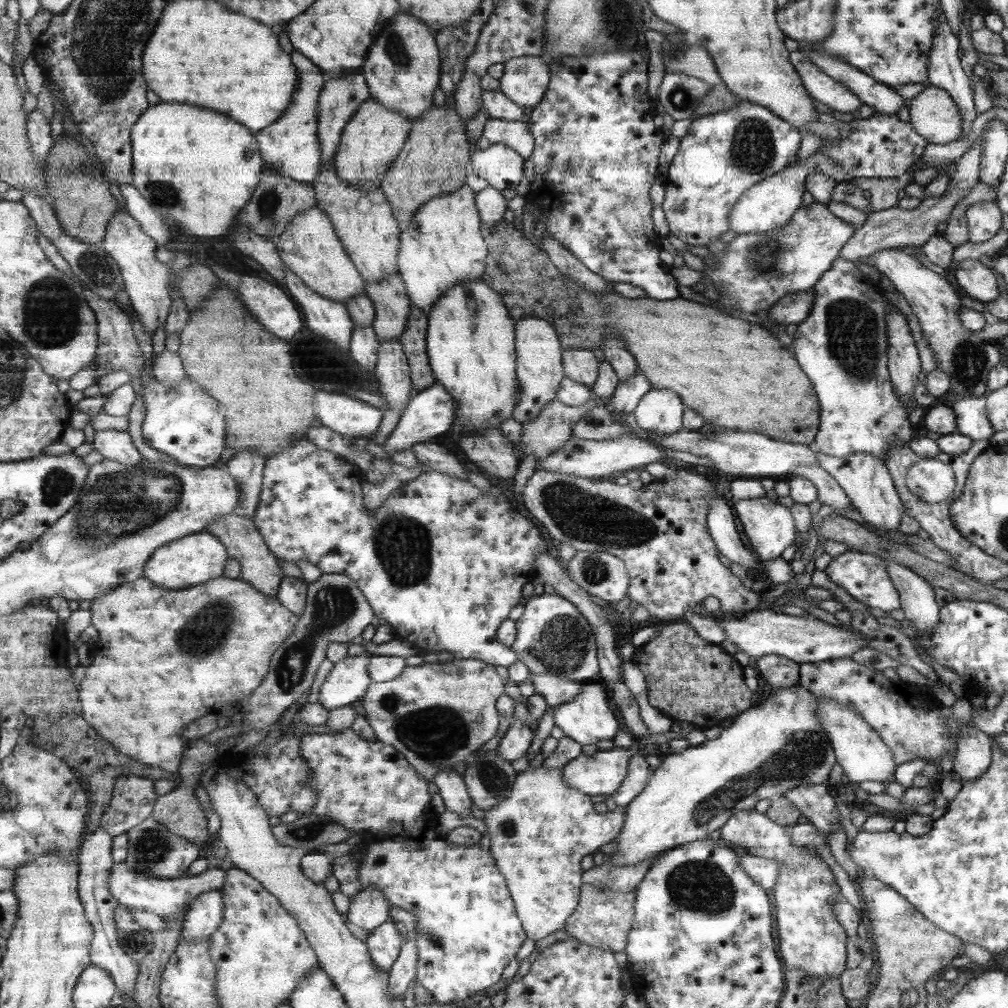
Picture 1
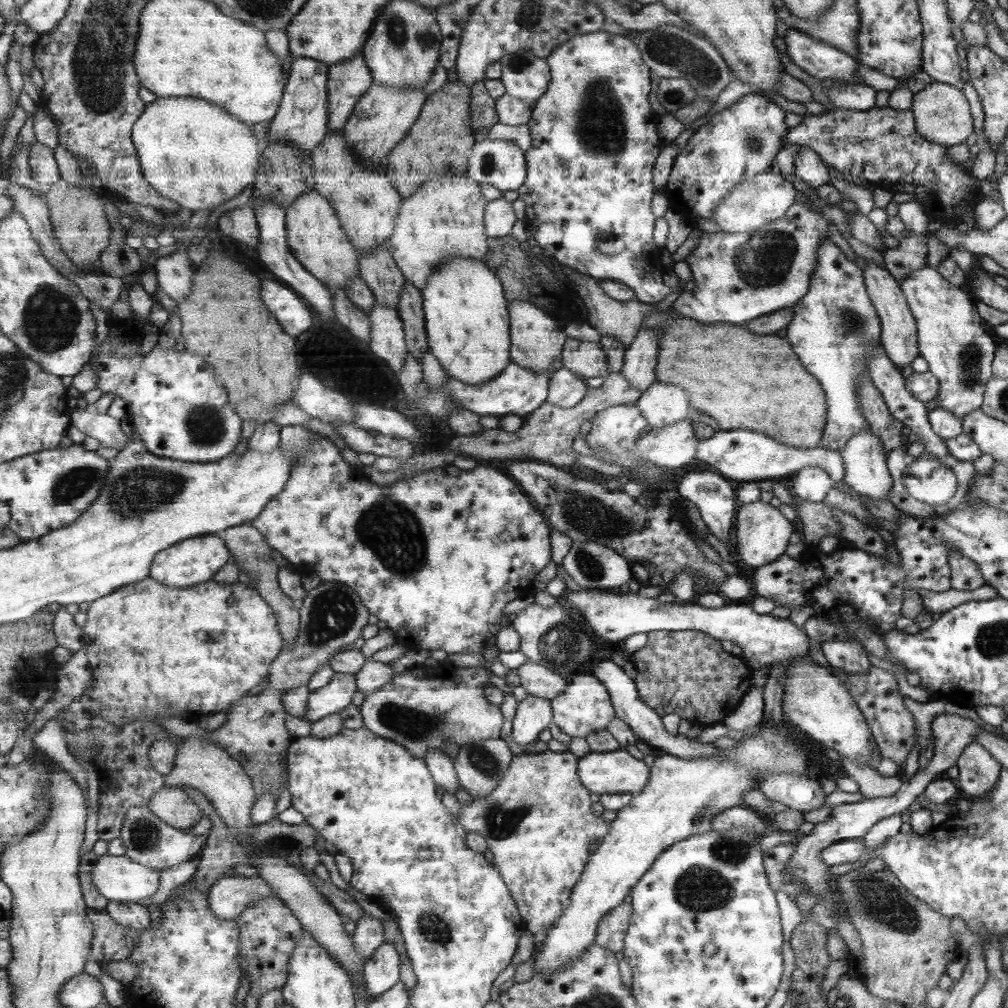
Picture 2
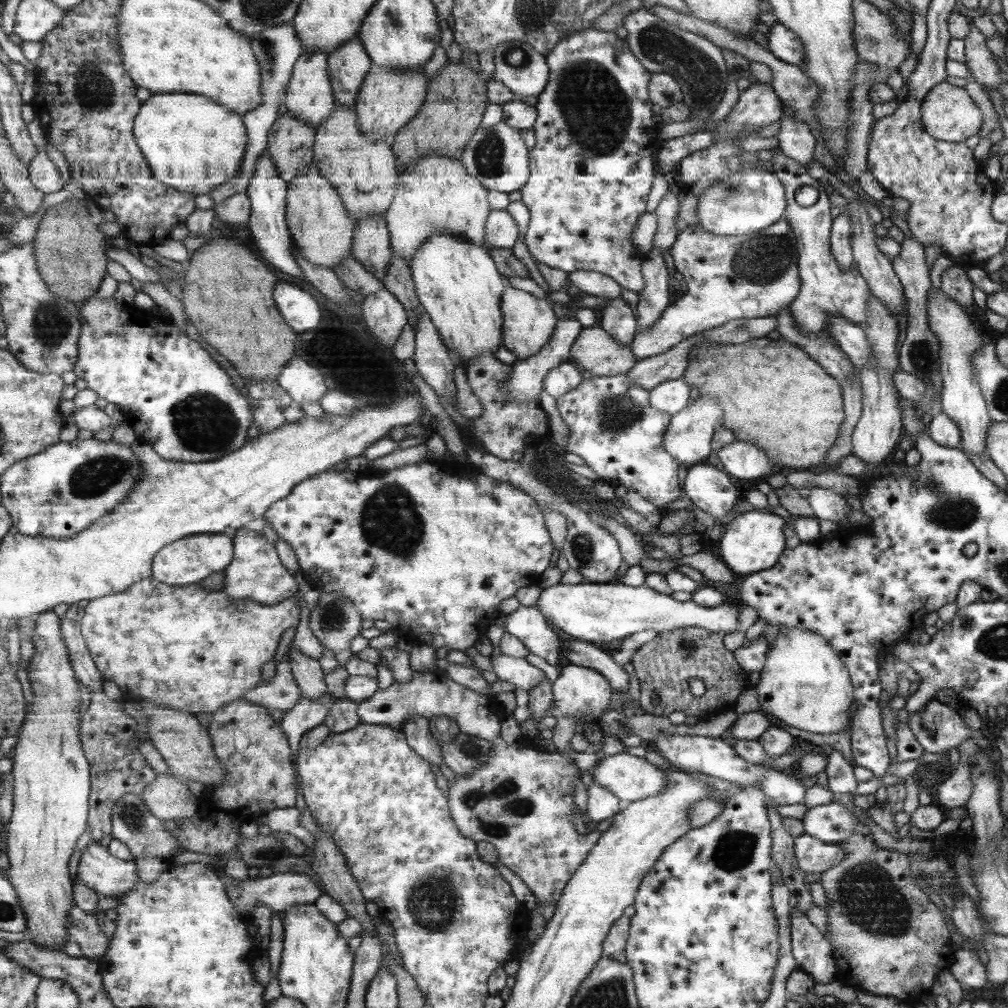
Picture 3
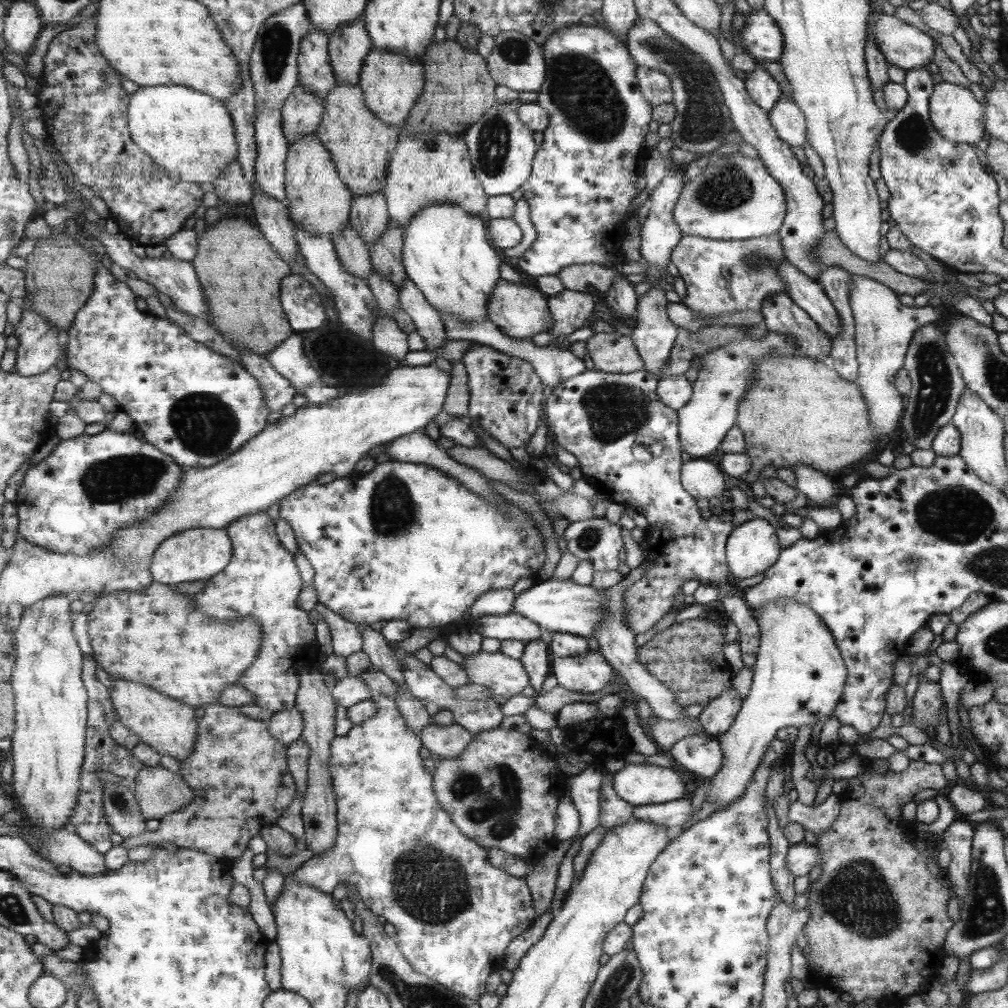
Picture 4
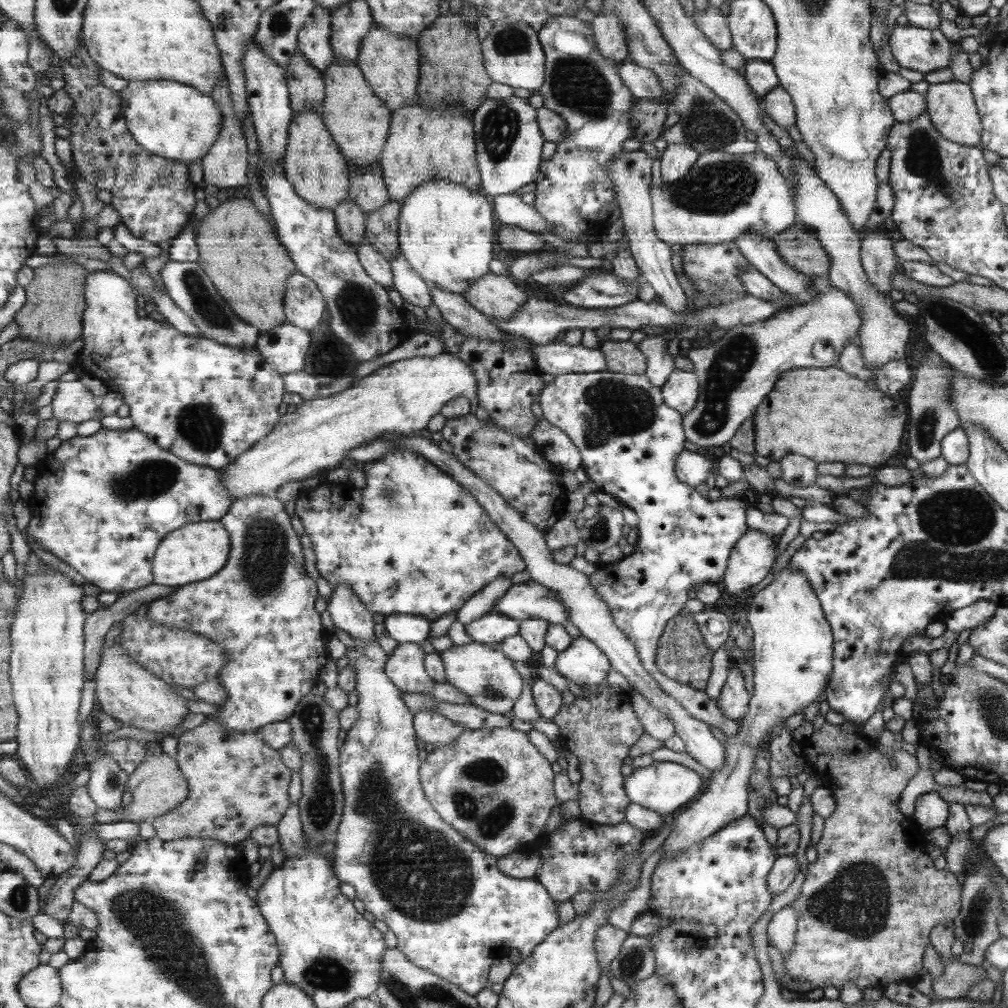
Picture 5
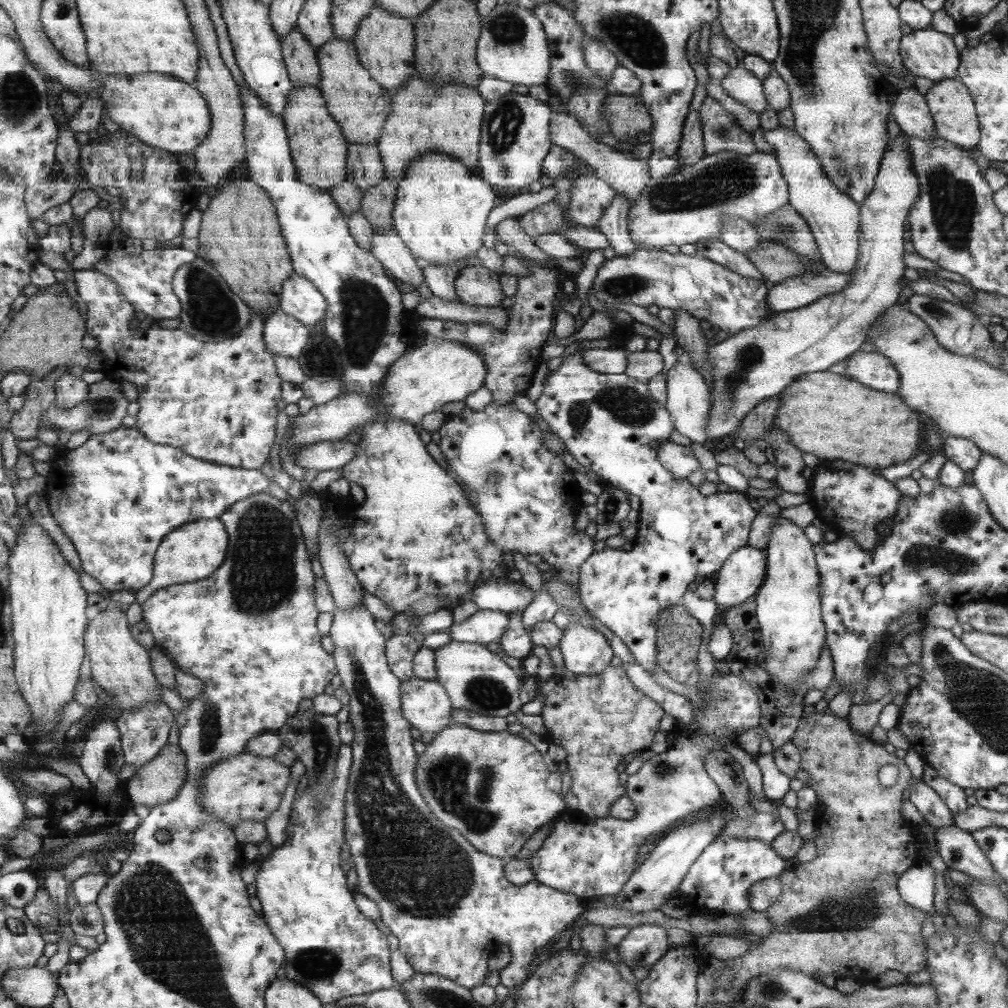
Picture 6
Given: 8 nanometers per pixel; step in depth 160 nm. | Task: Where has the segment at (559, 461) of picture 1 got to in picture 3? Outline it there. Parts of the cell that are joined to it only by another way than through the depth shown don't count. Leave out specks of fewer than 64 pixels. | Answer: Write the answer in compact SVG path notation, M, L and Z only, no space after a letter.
M700 394L694 401L689 400L687 406L671 416L663 438L664 449L677 459L678 464L697 464L711 452L711 436L713 429L720 422L720 416L720 406L712 396Z

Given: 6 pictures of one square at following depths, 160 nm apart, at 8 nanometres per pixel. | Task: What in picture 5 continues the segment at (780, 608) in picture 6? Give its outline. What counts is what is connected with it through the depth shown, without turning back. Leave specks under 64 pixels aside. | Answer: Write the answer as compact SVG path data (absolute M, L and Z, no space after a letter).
M785 565L783 569L781 569L778 573L779 575L775 575L774 579L763 589L758 591L753 596L748 596L746 600L744 600L744 607L746 611L746 619L749 623L749 628L752 630L752 672L753 672L753 693L752 697L750 696L750 700L748 702L748 710L747 714L741 720L738 721L739 730L737 730L737 734L733 737L729 737L729 740L725 740L724 748L725 748L725 762L723 762L723 766L719 769L715 769L711 773L711 780L709 780L709 784L707 784L707 788L705 788L704 793L699 794L699 796L687 807L679 813L678 817L673 821L673 829L668 834L665 841L665 846L663 847L663 854L659 857L659 860L663 860L663 858L675 858L677 854L681 854L683 850L689 850L689 846L699 842L702 838L708 837L710 834L716 832L717 829L720 829L721 826L727 825L728 822L735 821L738 818L744 816L747 813L747 785L749 785L749 777L751 777L753 763L756 762L756 754L759 753L759 750L764 750L764 746L766 745L767 738L772 734L773 727L777 725L777 722L781 720L786 720L789 716L793 716L795 712L799 712L800 710L804 711L812 702L816 702L816 700L820 700L820 698L824 698L825 689L828 688L829 681L832 680L832 668L833 668L833 657L832 657L832 629L828 619L824 617L824 611L820 606L820 601L816 597L815 591L812 590L811 582L808 582L808 579L804 577L804 573L801 570L796 570L796 568L792 568L792 566Z

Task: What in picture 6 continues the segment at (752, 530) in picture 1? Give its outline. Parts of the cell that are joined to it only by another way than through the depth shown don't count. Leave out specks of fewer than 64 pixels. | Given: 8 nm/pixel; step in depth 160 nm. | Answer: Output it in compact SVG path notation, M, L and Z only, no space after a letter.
M745 545L733 552L715 578L713 598L720 613L759 592L765 571L765 554L757 547Z

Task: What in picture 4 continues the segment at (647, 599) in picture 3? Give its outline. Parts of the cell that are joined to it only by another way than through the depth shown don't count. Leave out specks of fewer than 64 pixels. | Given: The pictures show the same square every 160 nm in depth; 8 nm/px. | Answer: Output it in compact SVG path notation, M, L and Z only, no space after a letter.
M550 578L545 581L537 579L531 587L515 595L512 611L536 622L541 630L591 637L593 631L600 626L602 618L606 616L604 604L606 598L601 594L601 590L591 585L576 584L571 578L567 580Z

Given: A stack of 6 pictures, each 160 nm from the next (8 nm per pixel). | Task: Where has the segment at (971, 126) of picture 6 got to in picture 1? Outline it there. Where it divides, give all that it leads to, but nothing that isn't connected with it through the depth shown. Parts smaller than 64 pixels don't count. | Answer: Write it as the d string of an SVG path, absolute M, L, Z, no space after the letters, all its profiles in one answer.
M941 87L924 88L907 107L912 129L928 144L945 144L959 138L963 119L952 97Z

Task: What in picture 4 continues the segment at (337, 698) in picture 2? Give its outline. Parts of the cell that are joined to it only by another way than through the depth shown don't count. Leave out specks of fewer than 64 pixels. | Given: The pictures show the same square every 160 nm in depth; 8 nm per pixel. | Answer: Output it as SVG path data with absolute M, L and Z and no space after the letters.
M295 706L289 710L282 710L274 714L269 723L269 732L284 743L285 746L291 746L297 740L302 738L303 729L305 729L305 719L303 719L302 710Z

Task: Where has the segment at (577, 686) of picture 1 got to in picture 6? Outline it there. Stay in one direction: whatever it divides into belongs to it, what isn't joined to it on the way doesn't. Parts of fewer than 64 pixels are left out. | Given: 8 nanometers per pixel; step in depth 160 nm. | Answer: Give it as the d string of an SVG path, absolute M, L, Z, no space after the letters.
M451 641L437 649L436 655L437 681L447 689L455 709L497 717L519 710L519 678L488 645Z

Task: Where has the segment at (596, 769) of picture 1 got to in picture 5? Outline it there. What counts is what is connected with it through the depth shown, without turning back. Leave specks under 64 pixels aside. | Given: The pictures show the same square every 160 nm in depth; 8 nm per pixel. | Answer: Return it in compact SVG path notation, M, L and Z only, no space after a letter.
M655 762L645 768L634 769L625 778L625 788L628 792L628 803L641 805L650 811L665 816L677 810L683 804L692 803L701 792L702 778L695 771L673 762Z

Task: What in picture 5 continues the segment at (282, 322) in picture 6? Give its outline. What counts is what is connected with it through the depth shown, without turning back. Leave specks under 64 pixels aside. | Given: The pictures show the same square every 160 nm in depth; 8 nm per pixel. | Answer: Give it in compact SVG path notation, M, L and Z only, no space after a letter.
M285 323L261 333L256 348L265 360L285 376L305 371L305 360L311 346L311 334L293 323Z

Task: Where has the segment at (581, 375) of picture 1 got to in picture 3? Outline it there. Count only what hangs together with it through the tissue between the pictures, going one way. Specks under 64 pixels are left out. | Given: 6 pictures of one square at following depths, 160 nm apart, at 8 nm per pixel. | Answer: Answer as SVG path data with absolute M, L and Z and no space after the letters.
M585 327L573 341L570 362L592 376L627 375L637 361L629 344L618 344L601 327Z

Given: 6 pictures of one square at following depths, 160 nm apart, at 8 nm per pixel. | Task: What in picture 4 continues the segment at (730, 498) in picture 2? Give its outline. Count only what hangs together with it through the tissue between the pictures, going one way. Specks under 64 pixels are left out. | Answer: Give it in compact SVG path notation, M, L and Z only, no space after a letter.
M689 459L682 463L680 468L680 482L683 487L694 499L697 498L713 498L719 496L725 490L725 478L723 474L717 470L717 466L713 466L711 462L705 460Z

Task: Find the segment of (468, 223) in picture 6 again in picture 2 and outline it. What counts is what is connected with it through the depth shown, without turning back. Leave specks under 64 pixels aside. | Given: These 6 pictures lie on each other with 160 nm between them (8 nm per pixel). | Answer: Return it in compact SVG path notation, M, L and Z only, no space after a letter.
M449 258L449 261L441 263L437 267L437 271L429 277L428 285L426 289L422 291L424 295L424 312L426 316L426 329L428 330L428 341L430 350L436 355L437 360L441 363L441 367L445 368L445 373L449 375L449 378L455 378L457 381L469 384L479 384L491 381L497 378L497 375L505 369L505 364L509 362L509 331L510 322L507 318L507 299L503 298L504 289L501 286L500 281L497 279L497 275L491 271L486 260L473 260L471 258Z

